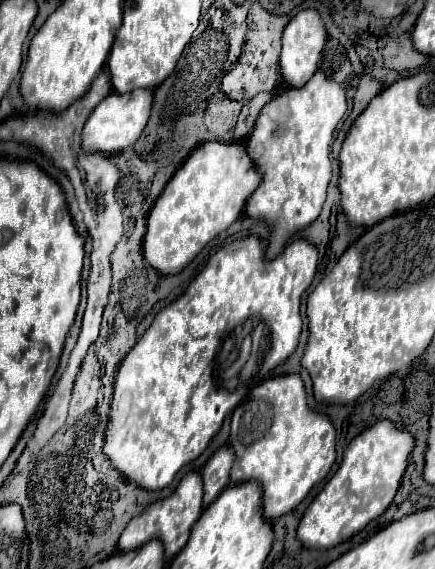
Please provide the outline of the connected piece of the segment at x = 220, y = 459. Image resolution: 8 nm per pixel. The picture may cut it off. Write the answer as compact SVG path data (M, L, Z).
M230 445L220 447L206 467L202 469L202 479L204 479L204 505L210 505L220 491L228 485L230 477L230 467L234 463L234 449Z

